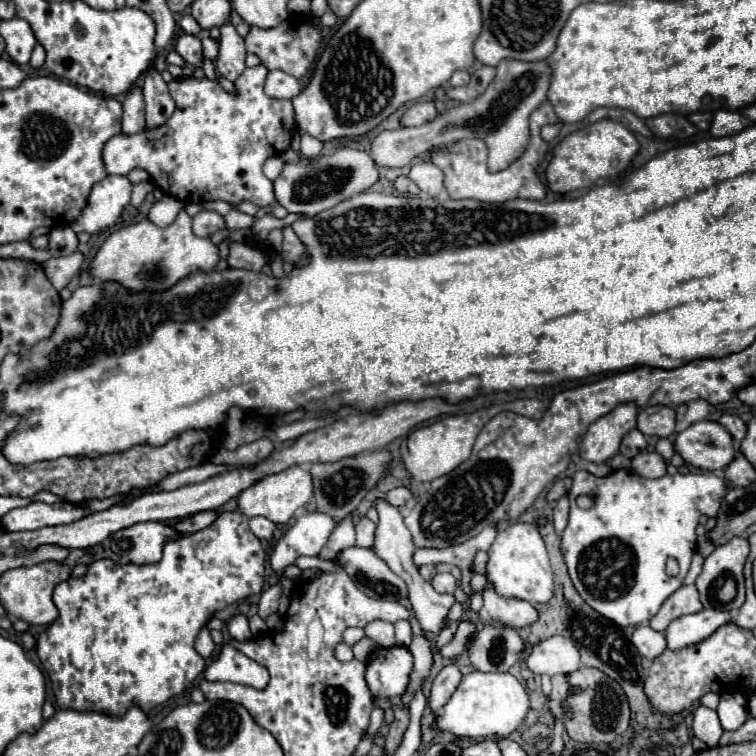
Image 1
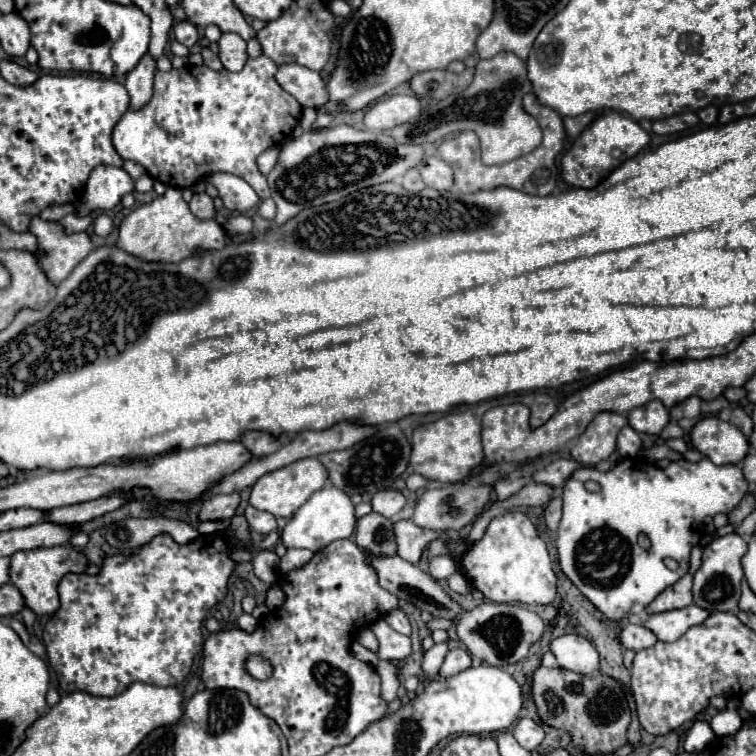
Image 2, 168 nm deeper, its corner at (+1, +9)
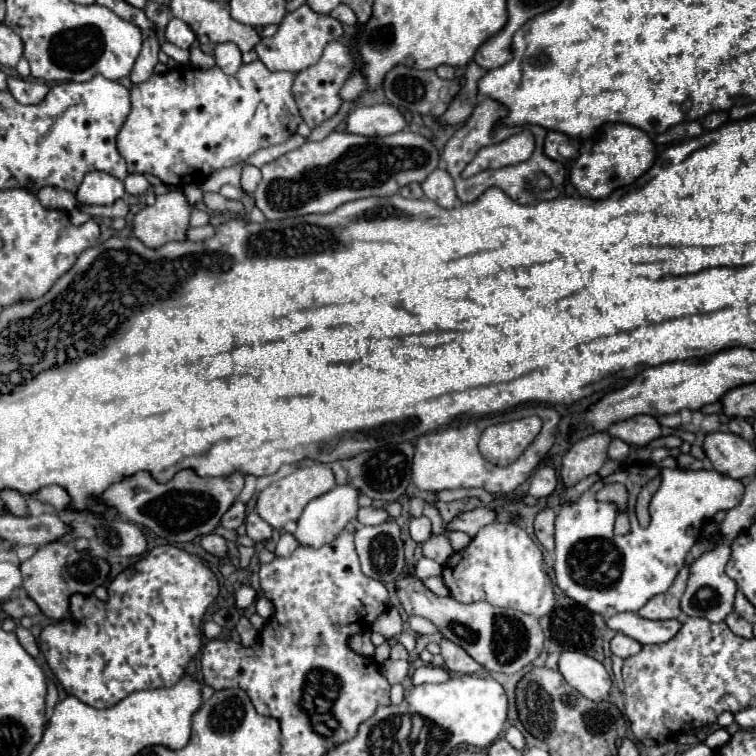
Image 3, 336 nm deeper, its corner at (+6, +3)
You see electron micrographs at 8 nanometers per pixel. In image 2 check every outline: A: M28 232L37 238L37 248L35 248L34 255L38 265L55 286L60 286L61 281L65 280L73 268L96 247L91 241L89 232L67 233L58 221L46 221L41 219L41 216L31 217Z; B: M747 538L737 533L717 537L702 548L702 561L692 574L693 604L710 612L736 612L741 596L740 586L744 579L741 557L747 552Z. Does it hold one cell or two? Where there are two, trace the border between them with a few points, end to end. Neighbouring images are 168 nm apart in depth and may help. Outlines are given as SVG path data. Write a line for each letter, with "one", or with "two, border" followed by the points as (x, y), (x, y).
A: one
B: one

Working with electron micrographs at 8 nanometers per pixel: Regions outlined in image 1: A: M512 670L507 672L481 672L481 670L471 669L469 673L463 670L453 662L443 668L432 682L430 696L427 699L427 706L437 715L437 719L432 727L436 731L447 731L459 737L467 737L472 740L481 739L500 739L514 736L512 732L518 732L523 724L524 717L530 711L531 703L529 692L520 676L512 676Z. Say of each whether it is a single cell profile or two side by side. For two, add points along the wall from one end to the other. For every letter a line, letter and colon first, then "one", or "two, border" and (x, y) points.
A: two, border (464, 672), (455, 690), (442, 706), (439, 713)

